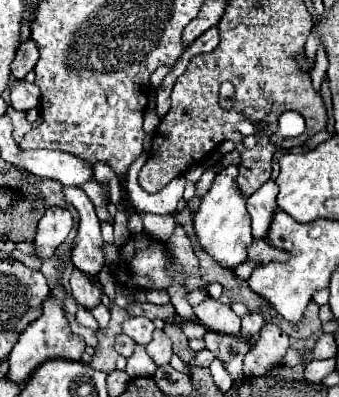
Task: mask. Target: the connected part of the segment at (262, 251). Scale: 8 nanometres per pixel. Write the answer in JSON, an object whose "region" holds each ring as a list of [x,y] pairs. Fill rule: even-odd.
{"region":[[[266,238],[254,240],[248,246],[248,260],[246,262],[254,262],[256,266],[262,266],[262,264],[268,264],[268,262],[284,262],[284,260],[288,260],[288,252],[268,244]]]}

